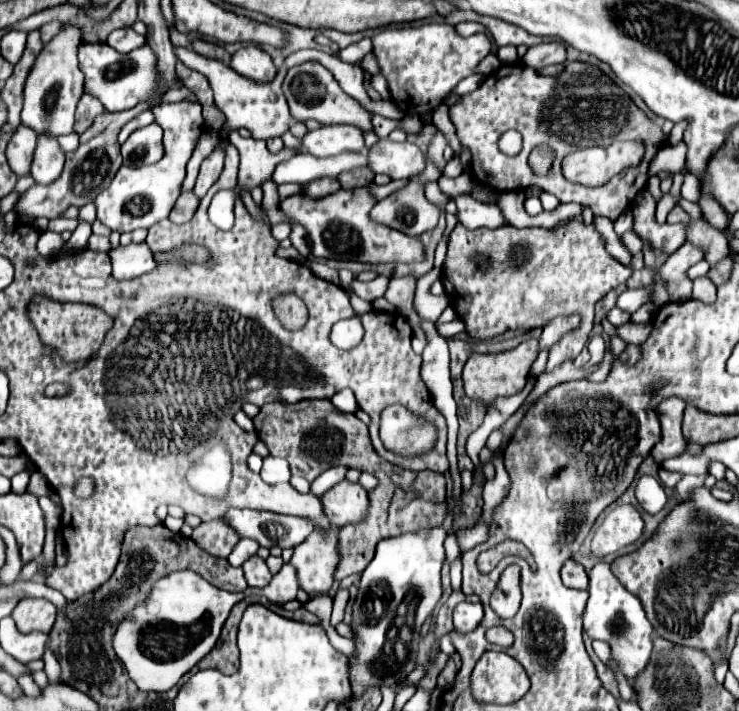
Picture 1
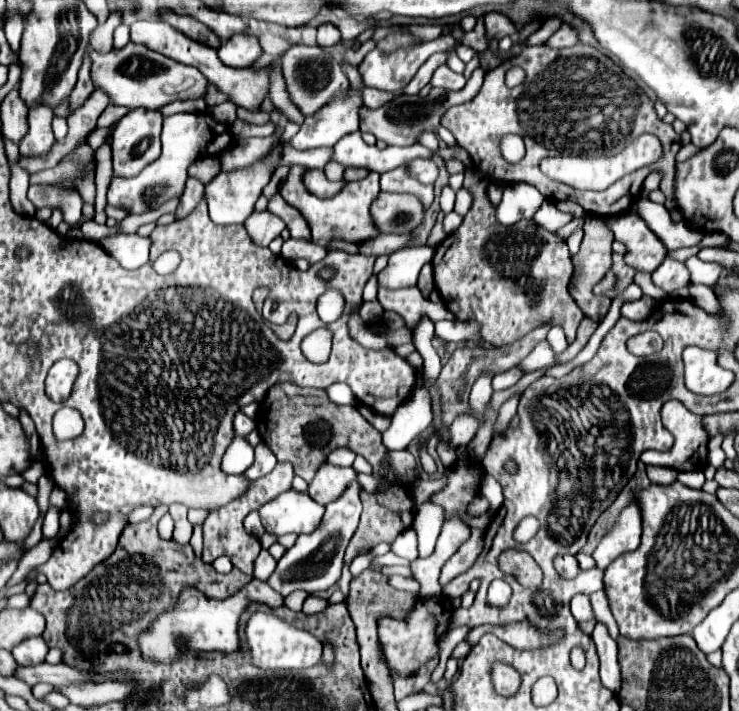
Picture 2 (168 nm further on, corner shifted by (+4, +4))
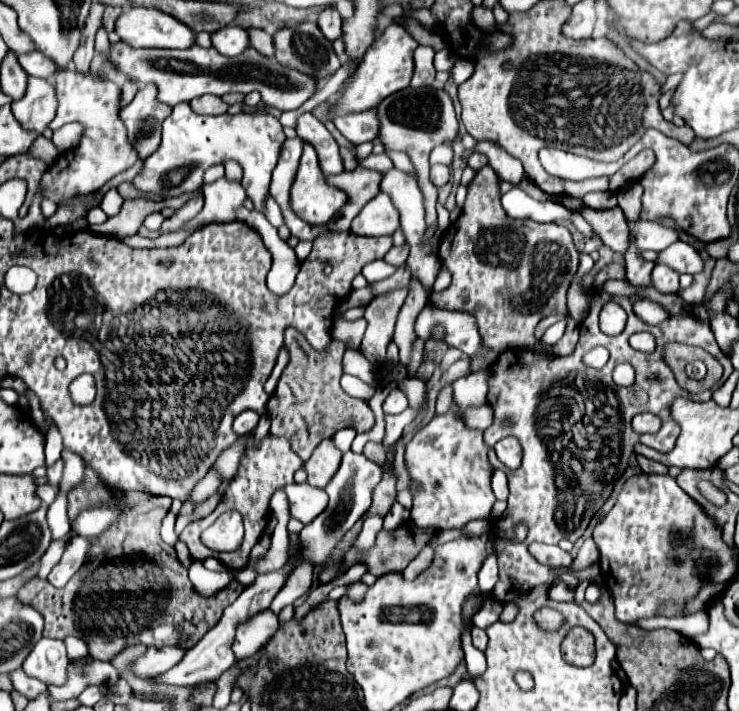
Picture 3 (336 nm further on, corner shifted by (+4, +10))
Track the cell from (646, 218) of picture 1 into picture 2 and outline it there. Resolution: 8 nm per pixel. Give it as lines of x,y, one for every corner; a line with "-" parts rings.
627,213
609,217
607,225
613,231
615,239
627,245
629,251
625,255
625,261
635,267
635,271
653,273
655,267
659,267
667,257
665,245
661,243
661,239
657,239
657,235
653,235
653,231
639,215

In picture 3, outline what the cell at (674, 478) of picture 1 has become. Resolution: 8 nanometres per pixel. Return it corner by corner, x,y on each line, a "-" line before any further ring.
637,455
637,463
639,463
641,471
645,471
645,473
667,473
665,465
655,463
655,461
651,461
651,459
643,457
643,455

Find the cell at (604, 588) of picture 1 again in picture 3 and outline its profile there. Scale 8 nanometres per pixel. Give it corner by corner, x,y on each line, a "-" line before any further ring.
561,585
551,587
551,589
549,589
549,597
555,599
555,601
573,601
573,599
575,599
575,595
569,591
569,587
567,587
567,591
565,591
565,587
561,587

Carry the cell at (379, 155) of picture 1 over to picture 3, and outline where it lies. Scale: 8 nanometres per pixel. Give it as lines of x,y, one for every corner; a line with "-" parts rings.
433,165
431,167
431,181
437,185
437,187
443,187
445,183
449,183
449,167
445,165

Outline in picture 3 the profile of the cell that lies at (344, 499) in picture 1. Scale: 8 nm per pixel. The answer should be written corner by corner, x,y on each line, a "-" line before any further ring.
333,439
321,441
321,445
317,445
313,455
305,463
305,471
309,475
307,483
323,489
331,481
333,473
337,473
339,465
341,465
341,451
337,451

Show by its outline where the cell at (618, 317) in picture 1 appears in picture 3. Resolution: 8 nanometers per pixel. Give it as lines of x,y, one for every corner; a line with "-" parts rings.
641,299
641,301
635,301
635,313
645,321
645,323
651,323
651,325
657,325
661,321
665,321
669,317
669,313
655,301
649,301
649,299

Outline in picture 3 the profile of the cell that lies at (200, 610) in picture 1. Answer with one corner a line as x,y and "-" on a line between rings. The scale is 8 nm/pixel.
269,609
249,617
245,623
237,627
237,635
233,641
233,653
241,657
251,657
257,653
265,641
277,631
277,615

